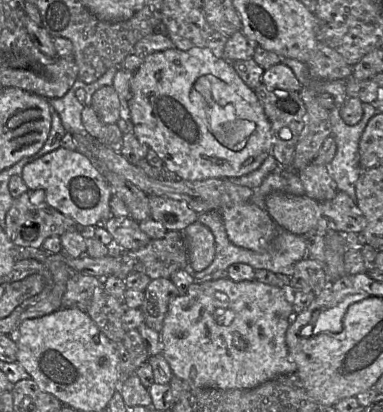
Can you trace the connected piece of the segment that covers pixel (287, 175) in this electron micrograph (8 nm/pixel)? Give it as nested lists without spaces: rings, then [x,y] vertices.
[[[280,165],[263,180],[259,187],[253,189],[253,191],[254,194],[250,202],[260,208],[266,208],[266,197],[275,191],[296,196],[305,195],[305,189],[299,179],[299,175],[284,171]]]

